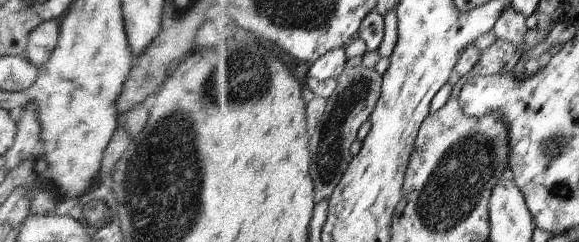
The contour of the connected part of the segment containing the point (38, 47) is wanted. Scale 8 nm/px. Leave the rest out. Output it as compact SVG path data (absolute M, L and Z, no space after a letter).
M44 20L29 33L27 46L20 57L36 67L43 66L56 49L59 33L60 21Z

